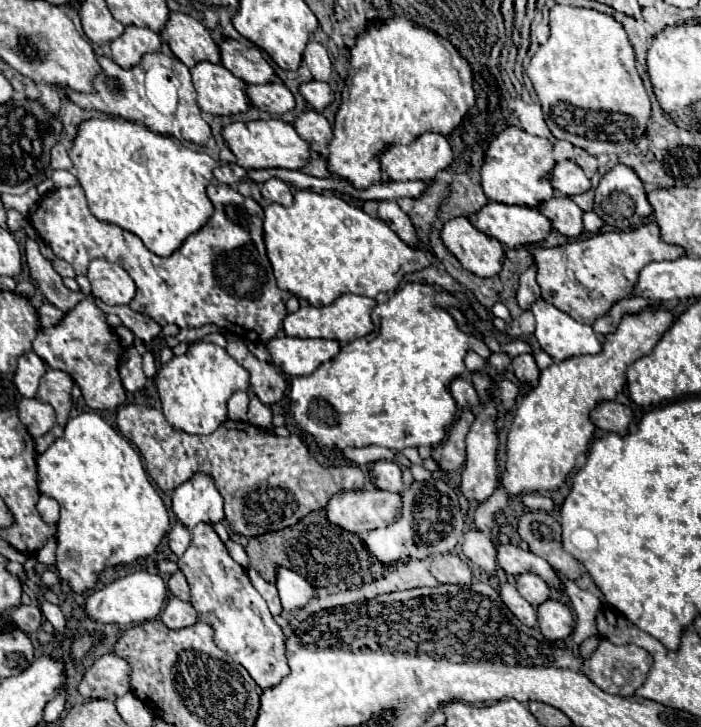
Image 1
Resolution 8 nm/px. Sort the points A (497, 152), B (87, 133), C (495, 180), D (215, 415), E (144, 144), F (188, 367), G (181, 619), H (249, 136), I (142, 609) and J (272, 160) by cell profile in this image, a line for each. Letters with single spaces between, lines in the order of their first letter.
A C
B E
D F
G
H J
I

